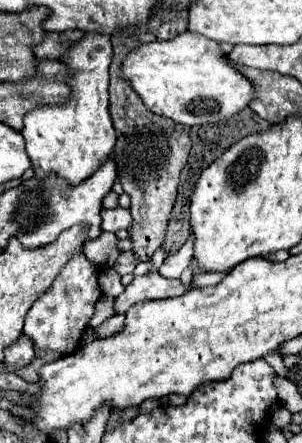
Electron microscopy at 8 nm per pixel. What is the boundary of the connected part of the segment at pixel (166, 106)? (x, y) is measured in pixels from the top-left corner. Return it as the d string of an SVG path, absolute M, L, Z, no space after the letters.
M190 32L172 40L140 44L124 58L120 76L124 76L150 112L184 126L226 120L246 108L254 96L252 84L232 68L220 50L220 44Z

